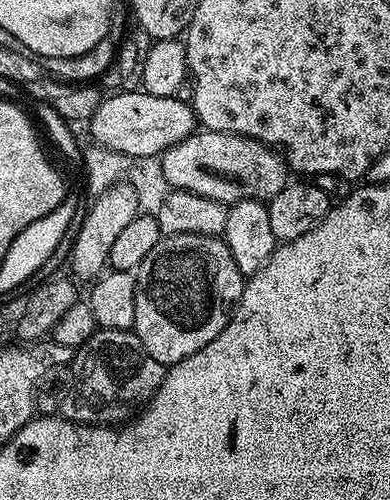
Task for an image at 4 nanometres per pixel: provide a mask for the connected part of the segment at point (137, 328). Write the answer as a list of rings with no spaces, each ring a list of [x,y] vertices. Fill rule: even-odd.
[[[171,233],[148,251],[148,259],[136,270],[136,323],[132,332],[144,343],[144,351],[163,367],[169,367],[196,355],[200,347],[208,347],[230,321],[242,294],[244,278],[221,236]]]

